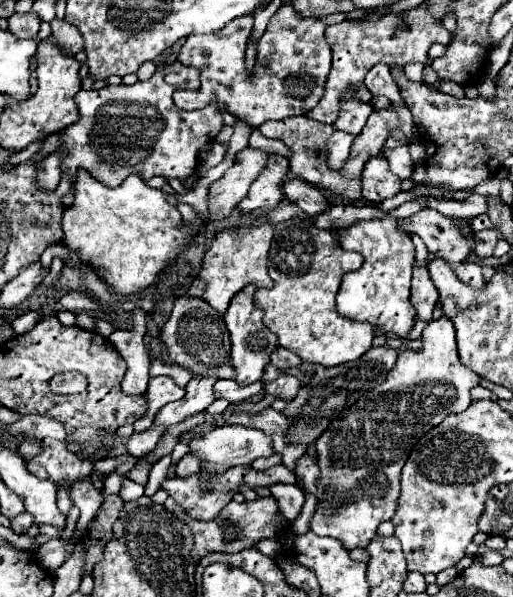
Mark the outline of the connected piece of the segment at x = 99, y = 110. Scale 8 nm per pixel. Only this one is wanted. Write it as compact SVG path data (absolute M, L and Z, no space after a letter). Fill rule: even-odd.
M174 61L172 65L158 67L148 81L138 81L130 87L106 85L100 91L78 91L74 101L78 105L80 119L60 133L62 147L68 151L68 155L62 157L62 173L68 173L74 185L76 173L86 169L106 187L118 187L132 173L140 179L158 175L180 181L194 175L198 155L214 141L224 119L216 107L208 107L208 111L178 109L172 101L172 93L176 89L200 89L200 71ZM122 123L134 123L134 133L126 137L126 143L118 141Z

